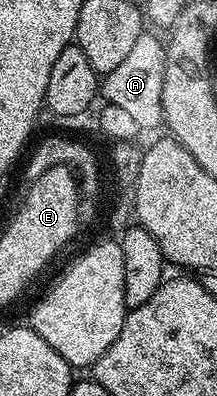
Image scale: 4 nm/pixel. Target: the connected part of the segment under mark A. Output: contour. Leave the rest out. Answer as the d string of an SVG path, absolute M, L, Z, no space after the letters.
M143 32L139 40L135 40L131 52L119 63L115 72L104 75L99 90L104 101L108 104L119 104L135 120L135 124L142 130L149 130L152 126L161 126L161 97L165 83L165 46L149 32Z

